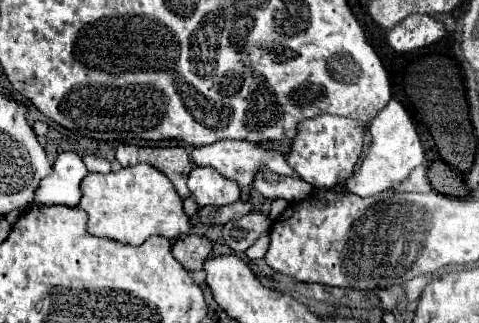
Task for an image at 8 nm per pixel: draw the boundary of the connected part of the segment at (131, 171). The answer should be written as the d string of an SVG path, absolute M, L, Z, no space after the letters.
M134 165L120 169L118 173L88 173L82 179L82 199L78 207L88 213L88 233L96 237L108 237L126 245L140 245L152 235L162 235L168 239L178 239L190 231L190 219L182 209L182 199L178 197L174 185L152 165Z

